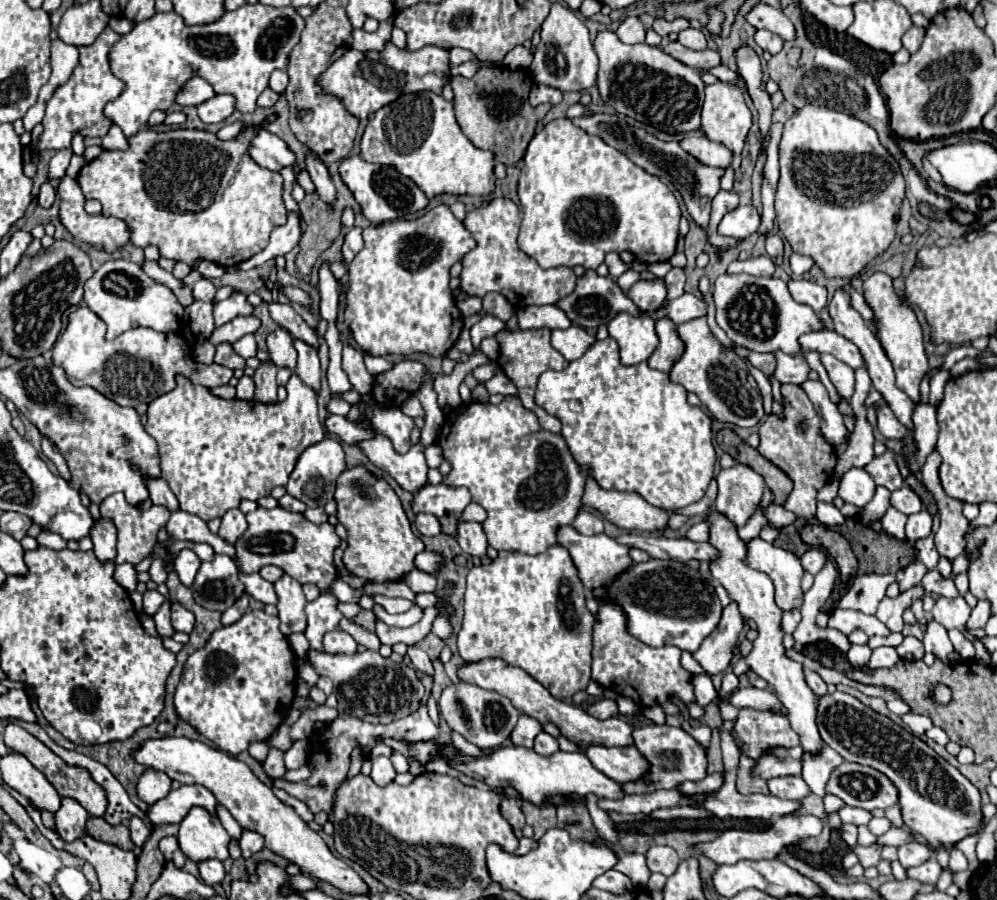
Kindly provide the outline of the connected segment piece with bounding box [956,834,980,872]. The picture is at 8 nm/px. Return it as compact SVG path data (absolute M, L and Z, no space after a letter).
M976 834L976 836L966 836L964 840L960 840L960 844L956 844L956 850L964 852L964 856L968 858L968 862L970 862L968 870L970 870L970 872L974 872L974 870L976 870L976 866L978 866L978 860L976 860L976 852L974 852L978 838L980 838L980 834Z

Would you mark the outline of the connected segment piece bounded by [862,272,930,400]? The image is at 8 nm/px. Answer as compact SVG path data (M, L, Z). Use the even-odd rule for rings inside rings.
M876 272L870 278L864 280L864 300L866 304L872 308L874 312L874 320L872 320L872 328L880 340L880 344L884 344L884 352L888 352L888 358L894 366L896 372L896 386L900 390L904 390L910 398L918 400L918 386L920 380L924 378L924 374L930 370L928 366L928 356L924 352L924 334L922 334L922 326L916 318L916 314L900 300L900 296L894 292L892 286L892 278L888 274Z

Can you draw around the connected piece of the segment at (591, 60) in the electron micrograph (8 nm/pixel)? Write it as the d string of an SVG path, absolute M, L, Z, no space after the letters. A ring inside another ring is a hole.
M552 4L548 18L542 24L542 42L536 46L534 60L530 64L530 74L534 82L542 82L552 88L560 88L562 92L580 92L588 90L596 84L598 58L594 54L588 28L572 10L562 4Z

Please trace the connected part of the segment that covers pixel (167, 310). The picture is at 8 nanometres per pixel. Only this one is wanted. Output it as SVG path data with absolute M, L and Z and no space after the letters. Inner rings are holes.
M126 260L104 262L94 272L94 276L86 280L84 302L108 326L108 340L114 340L122 332L136 326L146 326L156 332L172 332L182 324L184 316L184 306L178 302L178 298L168 286L154 282L138 264Z

